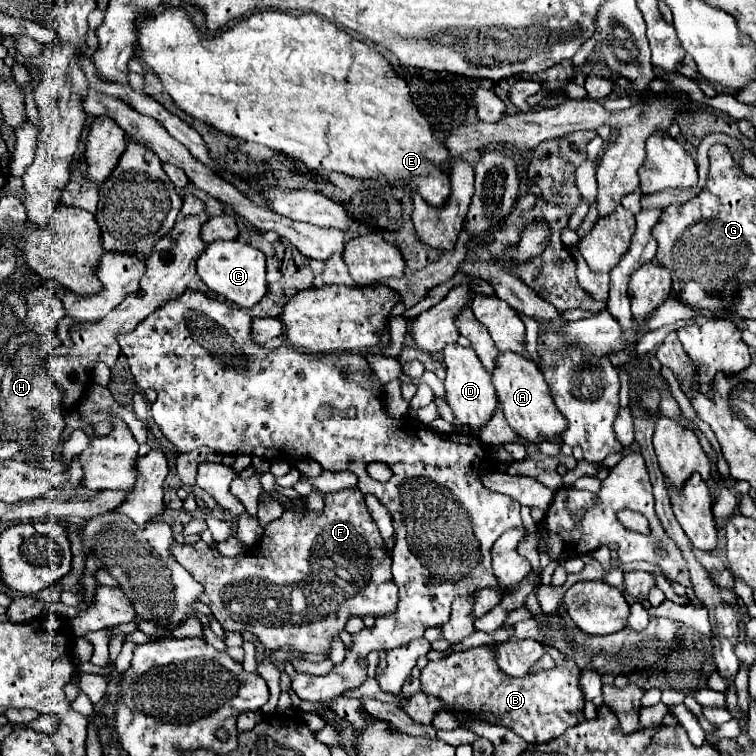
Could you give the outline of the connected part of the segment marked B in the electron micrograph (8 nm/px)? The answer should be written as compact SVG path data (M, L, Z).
M476 646L456 652L440 662L428 662L420 672L420 690L442 700L444 708L434 714L432 726L436 730L454 730L456 718L484 720L512 728L526 742L538 744L562 736L570 726L584 720L584 694L578 686L580 668L564 656L562 666L552 670L536 670L524 678L504 674L496 664L494 646Z

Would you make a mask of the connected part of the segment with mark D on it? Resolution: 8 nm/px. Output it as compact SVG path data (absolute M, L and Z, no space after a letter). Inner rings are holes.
M450 344L444 348L444 364L446 364L446 400L452 408L452 414L456 420L460 420L466 426L484 426L498 406L496 392L492 386L490 374L484 370L480 358L472 348L462 348L460 344Z

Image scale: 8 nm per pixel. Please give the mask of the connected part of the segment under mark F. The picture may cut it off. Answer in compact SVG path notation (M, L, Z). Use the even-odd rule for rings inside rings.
M346 488L326 494L324 502L326 506L320 516L306 512L302 514L302 518L298 518L298 514L284 512L278 520L264 526L264 536L258 542L258 554L256 550L252 550L246 556L226 558L220 552L210 550L208 544L200 540L194 544L174 542L170 546L174 560L178 560L178 564L182 564L192 574L192 578L204 586L204 592L198 596L198 600L212 610L224 630L248 630L256 634L258 640L270 650L278 650L290 644L300 652L324 654L330 648L330 640L338 638L350 616L362 618L370 614L378 618L394 612L398 604L398 586L394 584L390 572L392 558L384 548L378 526L368 514L362 492L358 488ZM284 588L300 588L306 598L306 608L294 610L292 592L282 592Z

